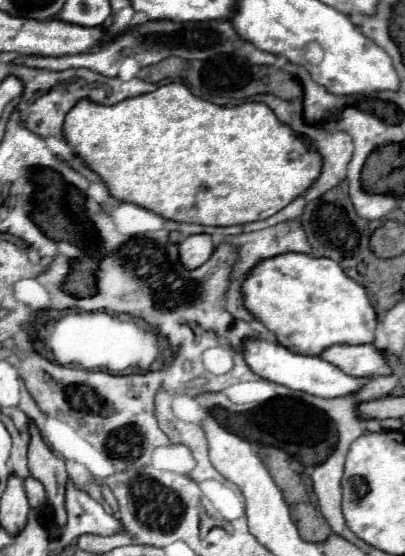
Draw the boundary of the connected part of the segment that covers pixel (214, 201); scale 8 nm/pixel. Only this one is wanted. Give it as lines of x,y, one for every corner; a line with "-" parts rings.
169,83
169,85
161,85
159,89
155,89
153,93
147,95
139,95
139,97
131,97
125,99
117,105
111,107
103,107
103,105
95,105
89,101
79,101
65,117
65,139
67,143
75,149
75,153
87,161
87,165
101,175
101,179
105,181
109,193
123,203
133,203
139,205
143,209
149,209
169,221
177,221
177,223
199,223
199,225
239,225
239,223
251,223
251,221
261,221
267,219
271,215
275,215
277,211
281,211
283,207
287,207
293,199
297,199
299,195
303,195
321,175
321,167
323,167
323,157
317,151
317,147
309,145
301,135
293,133
293,129
289,129
289,125
281,125
281,121
277,121
277,115
259,101
247,101
235,107
221,107
215,103
209,103
201,97
195,97
183,83

